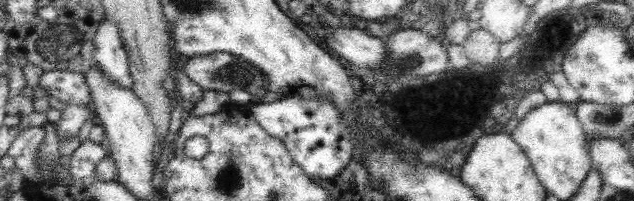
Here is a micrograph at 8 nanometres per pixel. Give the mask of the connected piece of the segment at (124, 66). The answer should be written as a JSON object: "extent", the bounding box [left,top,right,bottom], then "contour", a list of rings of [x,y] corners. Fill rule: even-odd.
{"extent":[93,16,133,89],"contour":[[[106,16],[96,27],[93,37],[94,62],[105,71],[105,75],[111,81],[117,81],[123,87],[133,89],[129,57],[123,46],[119,27],[113,21],[109,21]]]}

